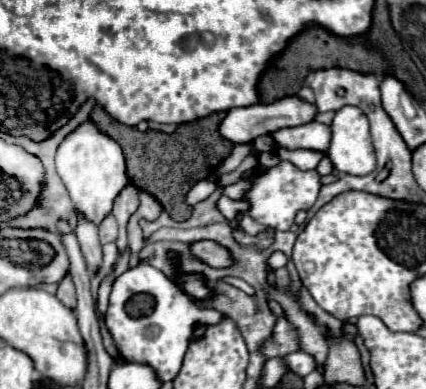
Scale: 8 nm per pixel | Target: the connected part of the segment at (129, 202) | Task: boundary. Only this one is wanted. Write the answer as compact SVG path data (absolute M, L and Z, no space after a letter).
M128 185L120 191L120 197L116 197L114 201L114 209L112 209L112 215L116 217L118 225L120 225L120 235L116 239L118 243L118 249L120 253L126 249L128 245L128 237L126 237L126 225L128 225L128 219L130 215L134 213L138 208L138 189L134 185Z

